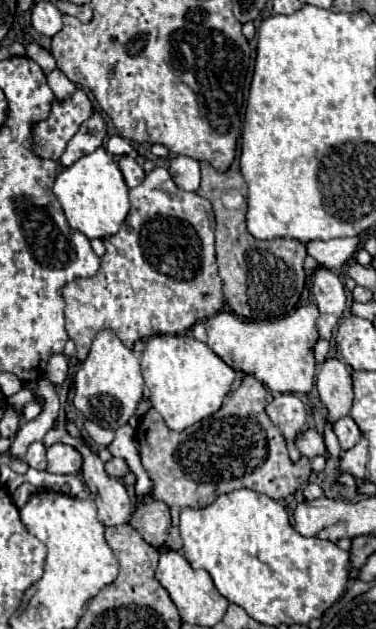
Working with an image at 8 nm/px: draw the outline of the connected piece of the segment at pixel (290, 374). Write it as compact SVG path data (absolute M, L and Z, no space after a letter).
M305 305L297 309L293 315L277 321L261 321L253 323L243 317L237 317L229 311L221 311L213 315L211 319L205 321L207 329L207 345L233 369L239 369L247 375L253 375L261 383L265 383L273 393L309 393L313 387L313 377L315 377L315 359L313 359L313 345L317 343L317 329L315 329L315 319L319 311L315 305Z

